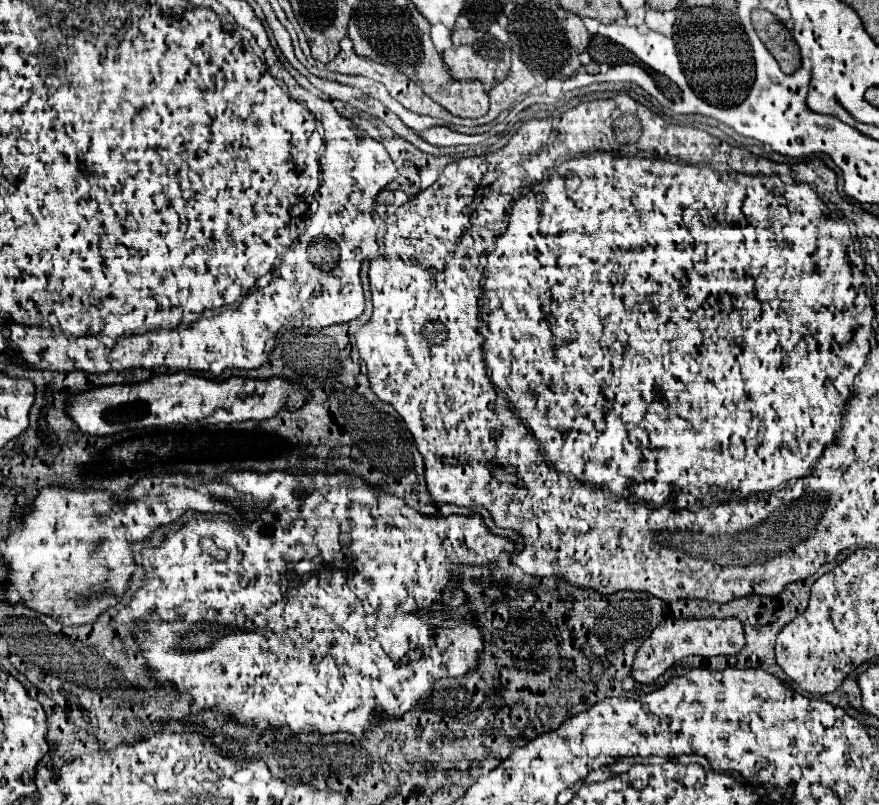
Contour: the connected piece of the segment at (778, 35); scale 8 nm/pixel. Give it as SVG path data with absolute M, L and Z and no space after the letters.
M761 8L753 10L751 20L757 30L757 36L761 38L765 48L773 54L773 58L779 62L781 70L785 74L793 74L801 66L801 54L795 38L785 28L785 24L777 20L771 12Z

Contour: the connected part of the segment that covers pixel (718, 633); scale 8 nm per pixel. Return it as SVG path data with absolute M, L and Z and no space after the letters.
M667 618L663 620L663 624L659 624L659 628L655 628L655 632L651 632L651 636L643 642L643 648L639 648L635 660L633 660L633 668L631 668L631 678L639 684L653 684L659 676L663 676L663 672L667 668L671 668L673 664L677 664L679 660L687 658L687 656L703 656L703 658L711 658L711 656L729 656L729 654L737 654L741 648L745 646L745 632L743 632L743 624L735 618L725 618L725 620L673 620Z

